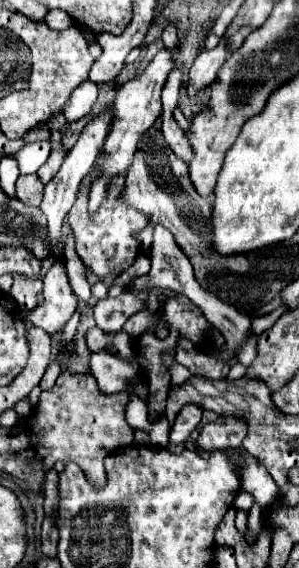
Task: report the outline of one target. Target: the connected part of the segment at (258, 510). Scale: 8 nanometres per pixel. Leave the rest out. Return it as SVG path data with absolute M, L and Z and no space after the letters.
M254 504L250 508L250 514L248 514L248 530L256 532L256 534L260 534L260 530L262 530L262 506L258 506L258 504Z

